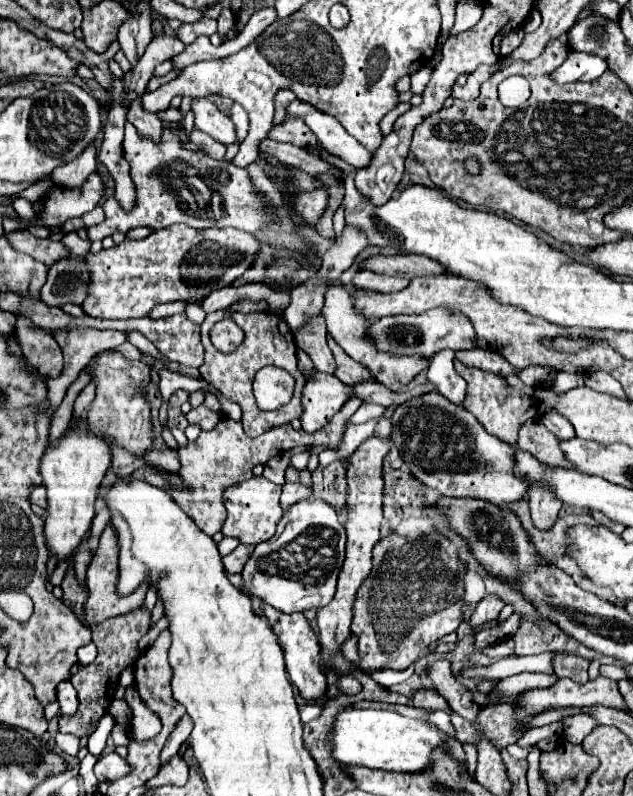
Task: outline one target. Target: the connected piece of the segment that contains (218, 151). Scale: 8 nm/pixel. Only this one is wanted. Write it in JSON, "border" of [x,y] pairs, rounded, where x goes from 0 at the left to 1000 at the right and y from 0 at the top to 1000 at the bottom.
{"border":[[[305,163],[299,173],[302,173],[302,178],[308,178],[308,183],[311,183],[311,186],[318,186],[321,191],[327,191],[330,196],[336,196],[336,198],[346,198],[346,201],[352,201],[352,198],[355,198],[359,183],[352,183],[349,178],[340,178],[340,176],[333,176],[333,173],[330,173],[330,171],[324,171],[321,166],[311,166],[311,163]]]}

